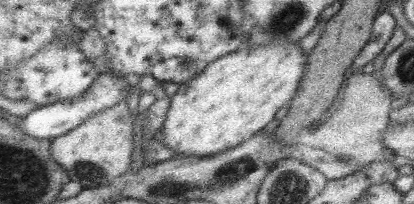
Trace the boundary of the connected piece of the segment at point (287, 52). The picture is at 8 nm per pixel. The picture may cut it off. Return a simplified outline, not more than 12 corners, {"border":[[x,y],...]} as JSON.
{"border":[[297,41],[241,45],[179,84],[161,143],[230,150],[296,93]]}

